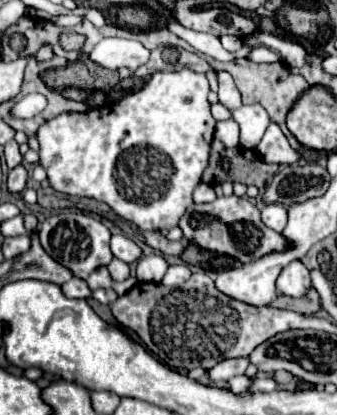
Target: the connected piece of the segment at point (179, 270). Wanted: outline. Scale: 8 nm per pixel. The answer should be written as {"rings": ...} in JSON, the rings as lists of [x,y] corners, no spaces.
{"rings":[[[171,265],[163,277],[163,285],[169,285],[169,287],[179,287],[181,283],[185,283],[187,279],[191,277],[191,271],[189,267],[185,265]]]}

